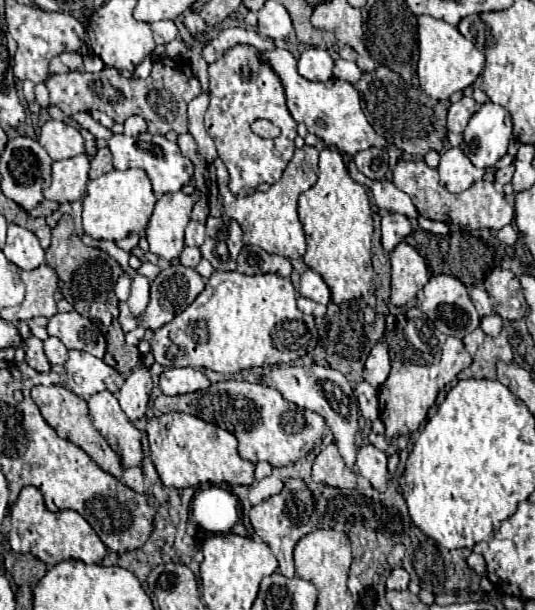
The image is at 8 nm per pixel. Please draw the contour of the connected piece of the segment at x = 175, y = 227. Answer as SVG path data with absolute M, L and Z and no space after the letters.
M198 188L192 194L178 190L158 198L152 218L146 226L150 252L168 262L180 256L184 248L184 228L190 220L192 206L202 198L206 198L206 192Z

